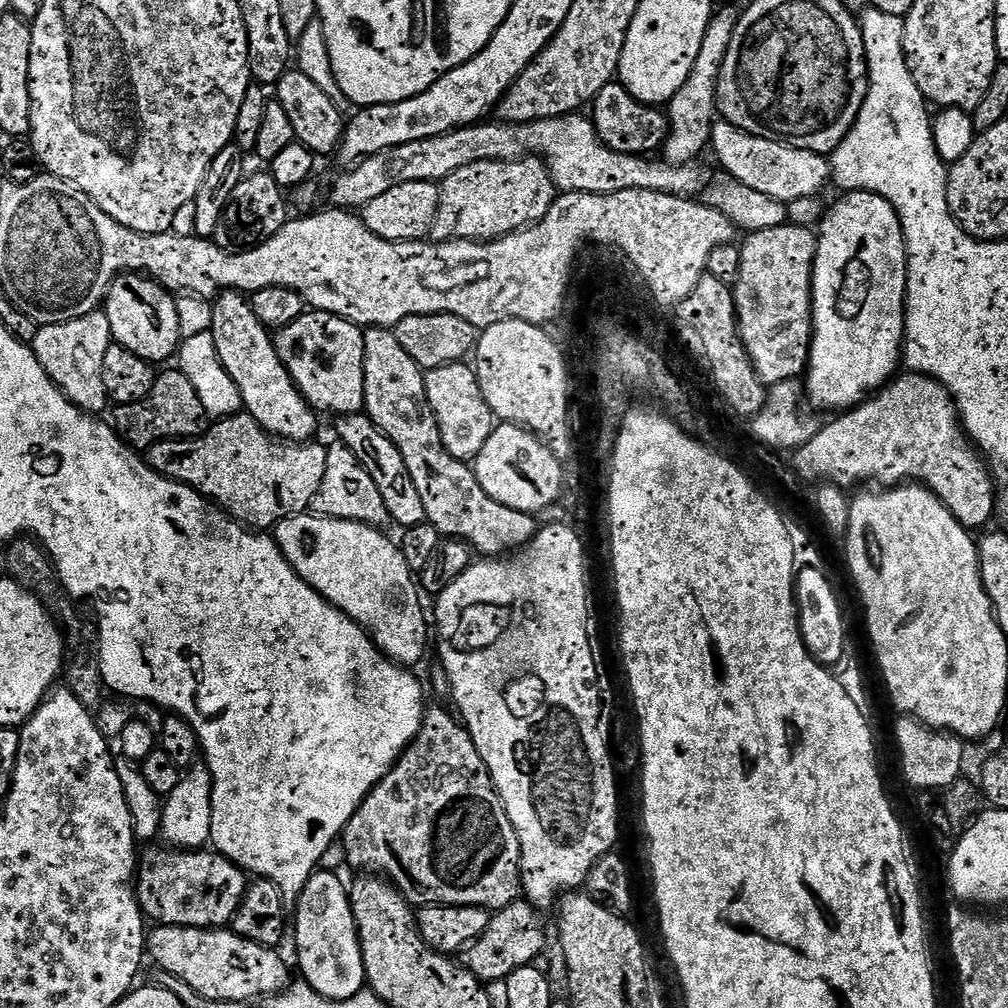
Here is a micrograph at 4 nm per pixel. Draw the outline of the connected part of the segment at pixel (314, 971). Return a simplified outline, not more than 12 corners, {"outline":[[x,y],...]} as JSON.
{"outline":[[312,873],[294,904],[303,983],[366,988],[349,885]]}

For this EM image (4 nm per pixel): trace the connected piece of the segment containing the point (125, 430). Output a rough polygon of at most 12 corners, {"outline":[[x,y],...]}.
{"outline":[[179,370],[151,396],[119,405],[115,427],[137,450],[200,436],[210,418]]}

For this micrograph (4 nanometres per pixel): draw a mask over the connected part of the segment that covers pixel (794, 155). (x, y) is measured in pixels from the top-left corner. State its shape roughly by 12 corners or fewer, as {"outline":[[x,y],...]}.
{"outline":[[727,122],[711,151],[742,186],[785,202],[829,187],[827,155]]}

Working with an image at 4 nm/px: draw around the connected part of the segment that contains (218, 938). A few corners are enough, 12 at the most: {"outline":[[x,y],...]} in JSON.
{"outline":[[156,926],[146,952],[206,1000],[290,983],[276,948],[224,928]]}

